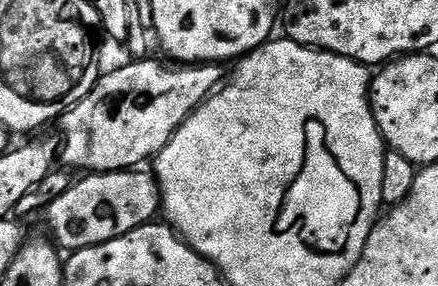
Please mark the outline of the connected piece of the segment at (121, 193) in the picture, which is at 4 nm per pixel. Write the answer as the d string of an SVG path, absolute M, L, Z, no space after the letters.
M141 168L131 170L118 170L116 174L95 174L86 173L82 182L74 181L63 192L63 196L56 198L50 206L47 207L49 214L49 230L52 241L56 243L62 251L72 252L74 250L86 250L92 246L103 244L107 240L115 240L127 232L131 232L140 226L150 225L153 218L158 217L162 209L161 187L152 173L144 174L146 171Z

